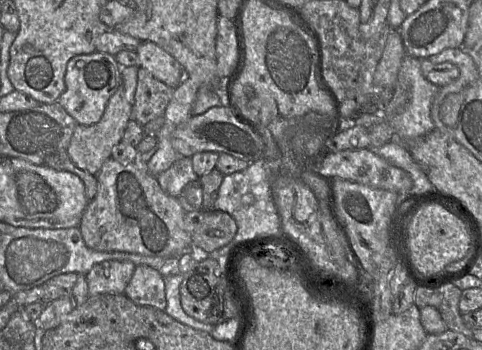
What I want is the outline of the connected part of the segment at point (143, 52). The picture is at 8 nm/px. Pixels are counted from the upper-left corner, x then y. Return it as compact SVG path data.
M143 41L136 51L140 67L171 88L177 88L185 78L180 63L167 51L153 42Z

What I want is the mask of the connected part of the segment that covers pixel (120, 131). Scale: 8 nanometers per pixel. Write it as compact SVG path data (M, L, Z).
M122 82L109 99L105 112L97 123L90 126L76 125L67 148L67 154L77 167L96 176L103 163L111 157L113 148L122 141L126 126L131 119L133 119L132 105L125 97L125 89Z

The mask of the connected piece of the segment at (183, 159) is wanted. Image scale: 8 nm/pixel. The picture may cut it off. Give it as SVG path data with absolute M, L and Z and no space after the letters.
M179 156L167 170L154 177L168 195L177 198L188 183L200 178L193 170L191 157L187 156Z

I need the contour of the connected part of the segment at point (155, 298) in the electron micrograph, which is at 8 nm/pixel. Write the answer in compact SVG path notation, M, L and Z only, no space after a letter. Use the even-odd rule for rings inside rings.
M146 264L135 266L125 295L139 305L153 306L162 311L167 306L164 278L157 269Z

